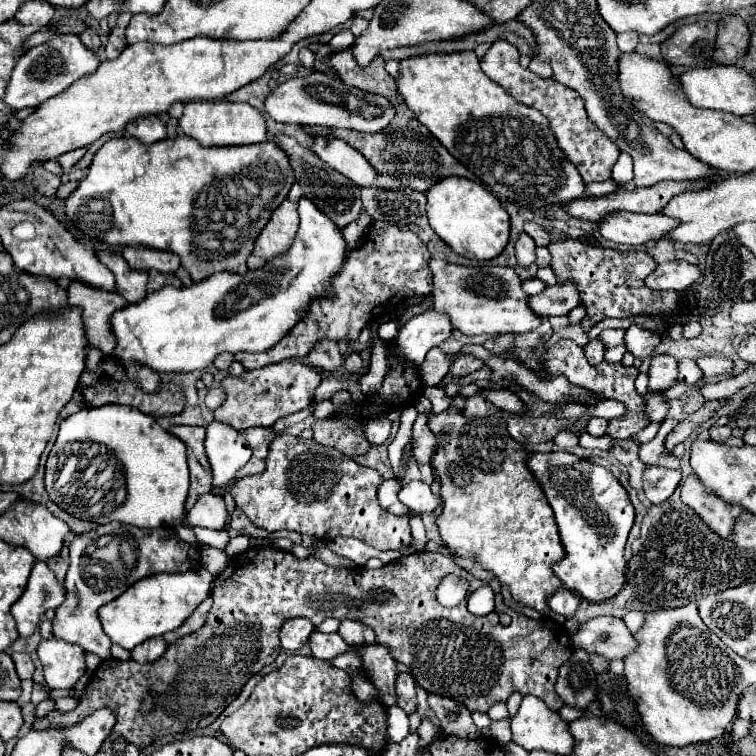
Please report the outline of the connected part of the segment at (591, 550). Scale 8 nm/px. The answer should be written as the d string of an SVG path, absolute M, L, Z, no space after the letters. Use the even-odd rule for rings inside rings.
M568 451L532 453L528 465L554 509L564 557L552 567L566 589L586 601L612 599L626 581L624 545L634 525L634 505L626 489L606 469Z

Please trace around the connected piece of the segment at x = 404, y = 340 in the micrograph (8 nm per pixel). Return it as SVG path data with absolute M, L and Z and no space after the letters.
M426 309L418 315L412 315L400 329L394 345L400 347L402 355L410 363L420 367L426 353L446 341L452 333L452 323L448 313Z

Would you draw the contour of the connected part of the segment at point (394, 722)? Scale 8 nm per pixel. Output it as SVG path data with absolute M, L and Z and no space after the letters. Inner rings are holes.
M388 707L388 729L386 729L386 745L398 743L408 737L408 717L400 707Z

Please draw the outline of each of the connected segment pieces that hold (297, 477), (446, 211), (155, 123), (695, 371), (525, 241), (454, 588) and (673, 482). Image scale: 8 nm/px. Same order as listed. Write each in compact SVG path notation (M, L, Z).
M276 435L268 447L264 473L238 479L232 485L230 495L256 527L266 529L270 533L286 529L286 531L296 531L296 533L310 535L316 539L334 539L338 535L348 535L372 547L378 547L382 551L388 551L388 549L398 551L404 545L412 543L412 535L408 529L410 517L408 515L398 517L378 505L376 489L380 483L382 483L382 477L374 469L362 467L356 461L350 461L346 455L340 455L336 449L320 447L318 443L292 437L292 435Z
M448 177L432 185L426 191L426 197L428 197L426 215L428 215L430 227L456 253L464 257L472 255L478 261L492 259L502 253L502 249L508 243L510 219L500 199L492 195L482 183L464 179L464 177Z
M146 115L146 117L138 117L136 121L128 123L126 133L140 139L144 145L152 145L166 137L166 127L156 115Z
M692 359L678 361L678 383L696 383L698 379L702 379L702 371Z
M522 233L522 235L518 237L518 241L516 241L516 261L518 261L518 265L522 265L522 267L532 265L534 259L536 259L534 249L536 249L534 239L532 239L530 235Z
M448 575L440 581L436 595L440 605L458 605L468 597L468 583L456 575Z
M650 465L644 469L644 493L646 497L658 505L662 501L666 501L678 487L682 475L678 469L668 469L668 467L658 467L658 465Z

